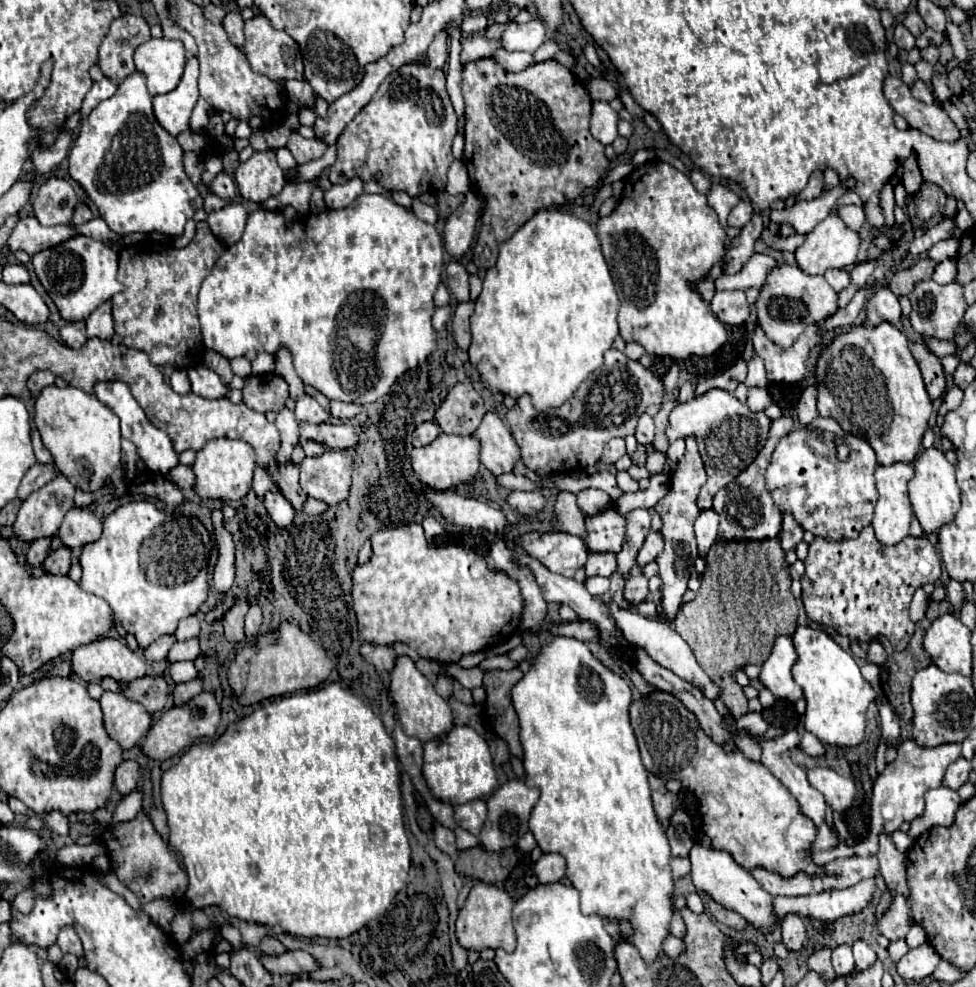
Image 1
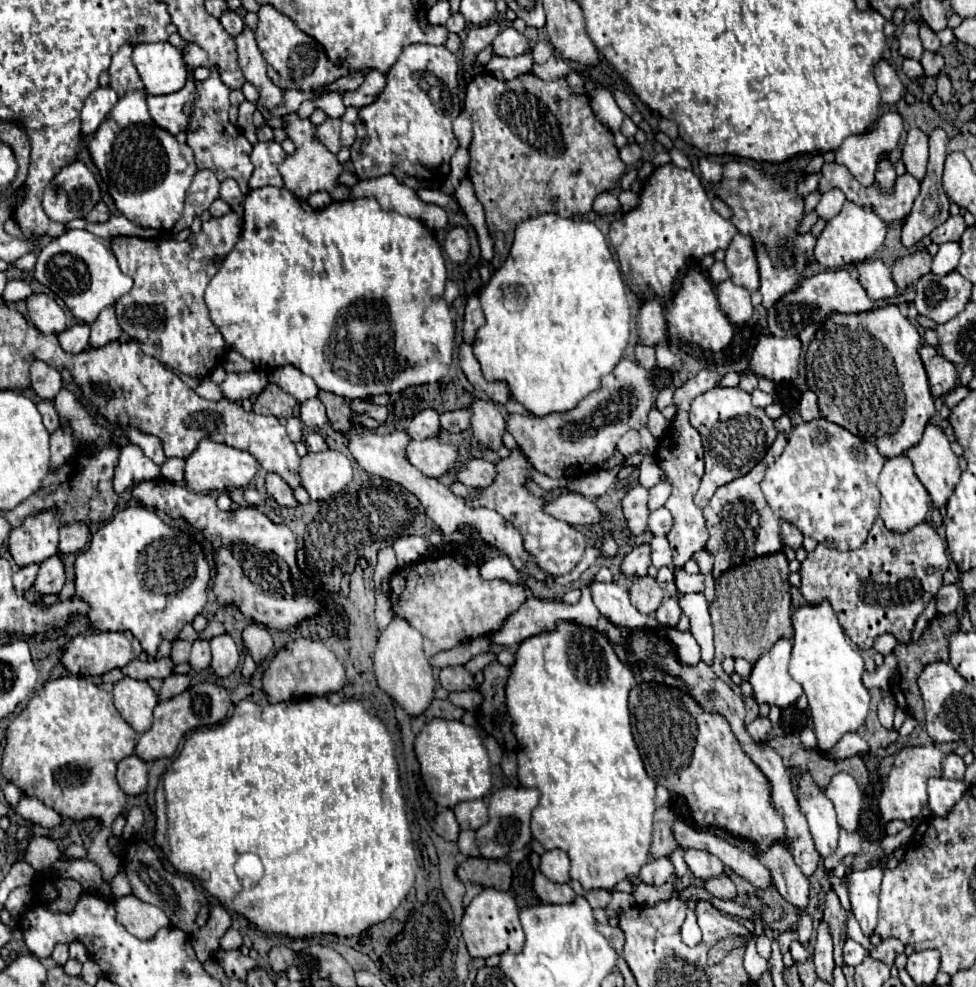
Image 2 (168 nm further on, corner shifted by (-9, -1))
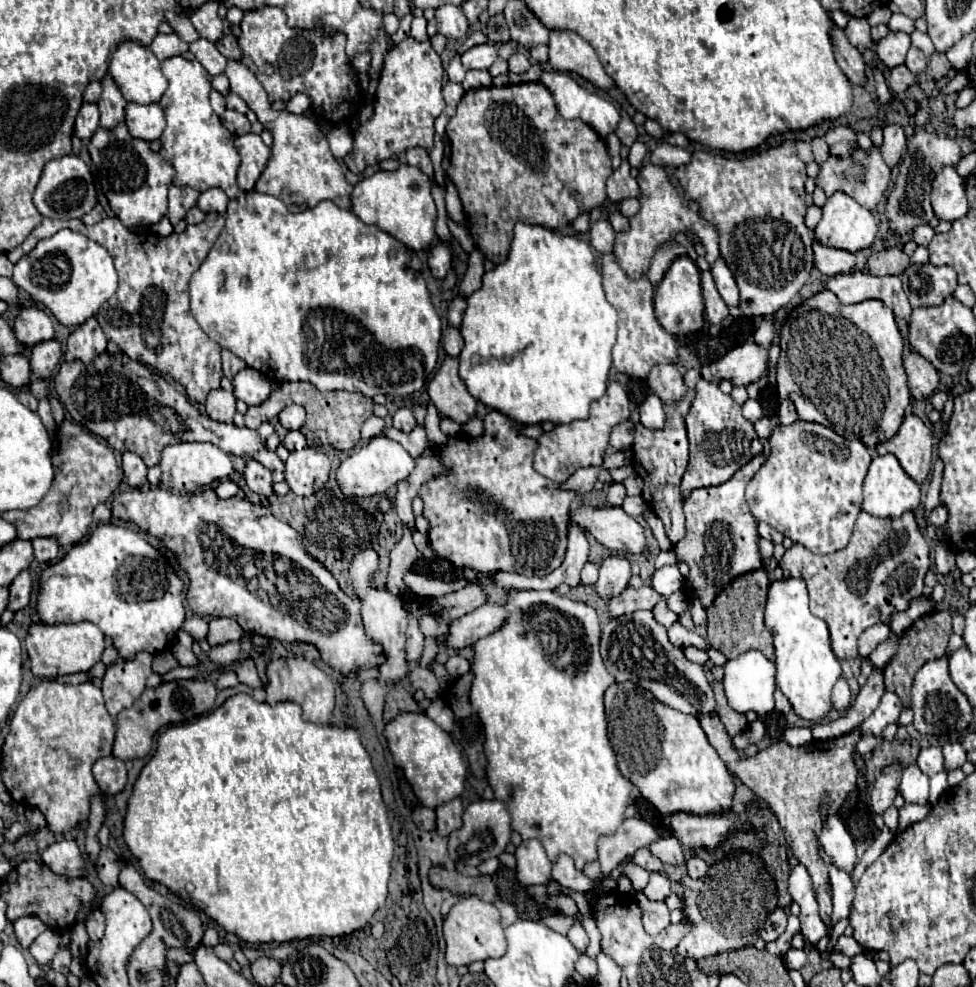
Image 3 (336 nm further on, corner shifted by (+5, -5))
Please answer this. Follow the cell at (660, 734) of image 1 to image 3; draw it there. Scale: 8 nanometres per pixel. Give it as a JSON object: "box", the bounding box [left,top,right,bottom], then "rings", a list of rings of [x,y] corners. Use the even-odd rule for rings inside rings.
{"box":[606,682,734,816],"rings":[[[622,682],[612,684],[606,694],[606,718],[608,718],[608,736],[610,744],[618,758],[620,772],[642,792],[642,796],[654,804],[664,816],[676,814],[676,812],[688,812],[688,814],[722,814],[732,808],[734,804],[734,778],[728,772],[726,764],[720,760],[716,750],[710,746],[700,722],[696,716],[682,714],[654,698],[650,690],[640,688],[634,682]]]}

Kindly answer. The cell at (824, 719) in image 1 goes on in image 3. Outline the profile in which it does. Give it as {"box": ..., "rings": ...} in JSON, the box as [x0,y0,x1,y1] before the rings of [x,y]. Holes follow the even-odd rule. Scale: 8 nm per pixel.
{"box":[766,578,842,722],"rings":[[[788,578],[770,584],[766,628],[772,632],[776,648],[776,686],[784,692],[800,718],[814,722],[826,718],[832,710],[832,688],[842,676],[842,668],[832,652],[826,622],[816,618],[808,608],[808,590],[804,580]]]}

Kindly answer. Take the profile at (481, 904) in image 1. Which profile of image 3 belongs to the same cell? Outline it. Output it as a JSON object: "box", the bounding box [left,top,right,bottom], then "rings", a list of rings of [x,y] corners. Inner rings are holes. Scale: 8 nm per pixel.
{"box":[444,896,506,966],"rings":[[[464,896],[450,910],[444,920],[444,938],[446,938],[446,962],[450,966],[468,966],[474,960],[500,958],[506,952],[504,928],[500,924],[500,912],[494,904],[482,902],[478,896]]]}

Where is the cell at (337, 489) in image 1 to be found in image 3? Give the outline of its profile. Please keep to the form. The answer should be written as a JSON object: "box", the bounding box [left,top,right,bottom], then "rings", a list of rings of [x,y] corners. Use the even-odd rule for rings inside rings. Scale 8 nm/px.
{"box":[286,448,330,496],"rings":[[[304,448],[300,452],[292,452],[286,460],[286,482],[290,490],[298,496],[312,496],[322,486],[326,486],[330,478],[330,458],[318,448]]]}

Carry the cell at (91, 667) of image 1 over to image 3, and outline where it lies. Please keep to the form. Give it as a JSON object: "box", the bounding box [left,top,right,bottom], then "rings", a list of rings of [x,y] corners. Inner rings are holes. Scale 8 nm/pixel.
{"box":[26,622,106,680],"rings":[[[80,622],[80,624],[32,624],[26,638],[26,648],[32,664],[32,672],[38,678],[54,680],[64,674],[76,674],[76,672],[88,672],[94,664],[102,660],[106,642],[102,630],[92,622]]]}

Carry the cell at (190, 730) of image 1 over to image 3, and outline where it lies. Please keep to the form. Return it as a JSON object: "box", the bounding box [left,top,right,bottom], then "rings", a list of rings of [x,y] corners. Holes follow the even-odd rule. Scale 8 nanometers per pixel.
{"box":[112,680,216,760],"rings":[[[178,680],[178,682],[164,682],[154,690],[148,688],[136,700],[136,704],[128,710],[122,710],[116,718],[116,742],[112,756],[120,760],[134,760],[144,758],[152,750],[154,734],[166,724],[186,724],[196,720],[198,716],[210,712],[216,700],[216,686],[206,680]]]}

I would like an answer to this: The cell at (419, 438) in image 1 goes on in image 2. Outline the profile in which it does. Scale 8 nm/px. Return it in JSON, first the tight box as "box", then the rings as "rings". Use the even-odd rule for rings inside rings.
{"box":[408,408,440,440],"rings":[[[424,408],[420,410],[410,426],[408,426],[408,434],[414,440],[424,440],[424,438],[434,438],[440,432],[440,422],[438,422],[438,412],[434,408]]]}

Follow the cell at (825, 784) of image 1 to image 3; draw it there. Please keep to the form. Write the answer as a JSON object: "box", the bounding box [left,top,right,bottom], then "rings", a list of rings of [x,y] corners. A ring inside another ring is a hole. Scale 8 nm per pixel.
{"box":[818,794,858,872],"rings":[[[828,794],[822,796],[820,816],[822,816],[822,832],[820,832],[818,840],[820,840],[822,848],[834,860],[836,866],[852,872],[858,862],[856,852],[854,852],[854,840],[852,840],[850,832],[846,830],[844,822],[834,812],[830,812]]]}

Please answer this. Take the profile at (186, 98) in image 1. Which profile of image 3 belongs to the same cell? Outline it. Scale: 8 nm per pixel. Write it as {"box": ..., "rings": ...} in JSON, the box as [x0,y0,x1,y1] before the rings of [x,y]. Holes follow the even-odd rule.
{"box":[126,102,166,142],"rings":[[[128,102],[126,126],[134,138],[142,138],[148,142],[158,140],[162,136],[162,130],[166,128],[166,120],[160,104]]]}

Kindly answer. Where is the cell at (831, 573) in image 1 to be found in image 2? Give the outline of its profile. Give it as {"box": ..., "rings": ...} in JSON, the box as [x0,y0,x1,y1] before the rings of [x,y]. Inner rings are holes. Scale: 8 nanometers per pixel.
{"box":[800,518,948,650],"rings":[[[876,518],[874,526],[870,528],[868,540],[858,550],[838,552],[824,544],[818,544],[816,550],[810,552],[804,562],[800,562],[800,576],[802,576],[800,592],[806,602],[828,600],[840,620],[844,634],[854,644],[858,644],[860,650],[864,650],[864,648],[872,648],[876,636],[884,632],[894,634],[898,642],[908,642],[916,618],[922,614],[928,602],[936,596],[938,588],[942,586],[942,574],[946,570],[948,570],[946,544],[938,536],[932,524],[920,522],[904,534],[896,534],[888,530],[880,518]]]}

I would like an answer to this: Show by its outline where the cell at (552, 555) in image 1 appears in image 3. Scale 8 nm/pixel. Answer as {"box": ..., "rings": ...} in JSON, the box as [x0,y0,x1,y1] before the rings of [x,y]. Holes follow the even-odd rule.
{"box":[420,412,574,576],"rings":[[[488,412],[486,418],[484,418],[484,436],[482,438],[468,438],[468,436],[452,436],[448,438],[448,444],[446,446],[440,446],[438,448],[438,456],[440,460],[444,462],[446,468],[450,468],[450,472],[446,476],[438,476],[434,480],[430,480],[428,484],[424,484],[420,488],[420,498],[424,502],[424,516],[428,518],[430,522],[430,546],[432,550],[450,560],[452,564],[456,564],[458,568],[464,568],[464,566],[470,566],[472,570],[476,572],[516,572],[516,574],[524,574],[524,576],[546,576],[550,572],[554,572],[560,564],[562,564],[562,558],[566,554],[566,544],[568,544],[568,512],[570,512],[570,502],[574,500],[574,492],[568,492],[568,490],[560,490],[556,482],[544,478],[542,474],[538,474],[534,468],[532,468],[532,458],[534,458],[534,450],[536,450],[536,440],[532,438],[526,438],[522,434],[518,434],[514,428],[512,428],[512,422],[508,416],[504,416],[502,412]]]}

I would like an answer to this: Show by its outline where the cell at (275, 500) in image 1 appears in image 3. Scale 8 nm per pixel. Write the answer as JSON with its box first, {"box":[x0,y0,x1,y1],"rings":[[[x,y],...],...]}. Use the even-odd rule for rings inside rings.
{"box":[244,460,274,496],"rings":[[[248,460],[246,464],[246,470],[244,470],[244,480],[248,484],[248,488],[260,496],[274,496],[274,490],[272,490],[272,474],[270,470],[266,470],[262,464],[254,462],[254,460]]]}

